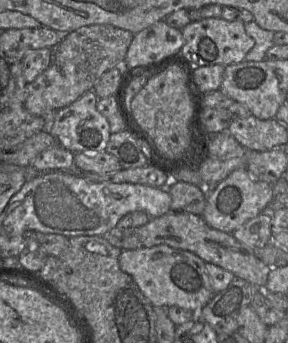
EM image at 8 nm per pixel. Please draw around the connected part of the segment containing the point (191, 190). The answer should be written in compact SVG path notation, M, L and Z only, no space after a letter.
M177 181L169 187L169 193L172 198L171 212L202 215L207 201L207 193L204 187Z

